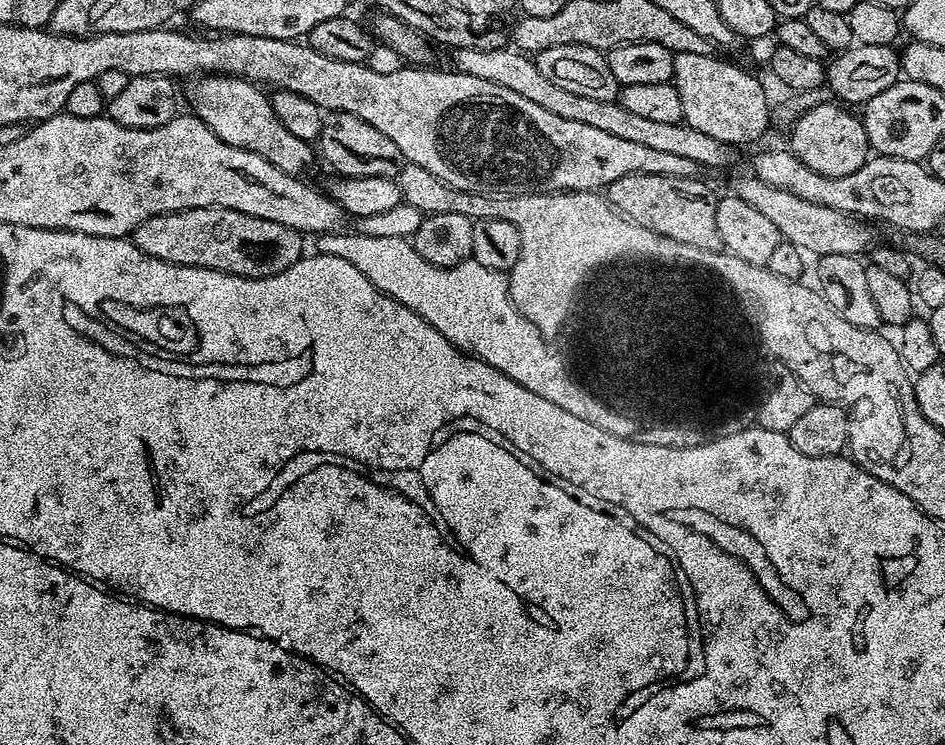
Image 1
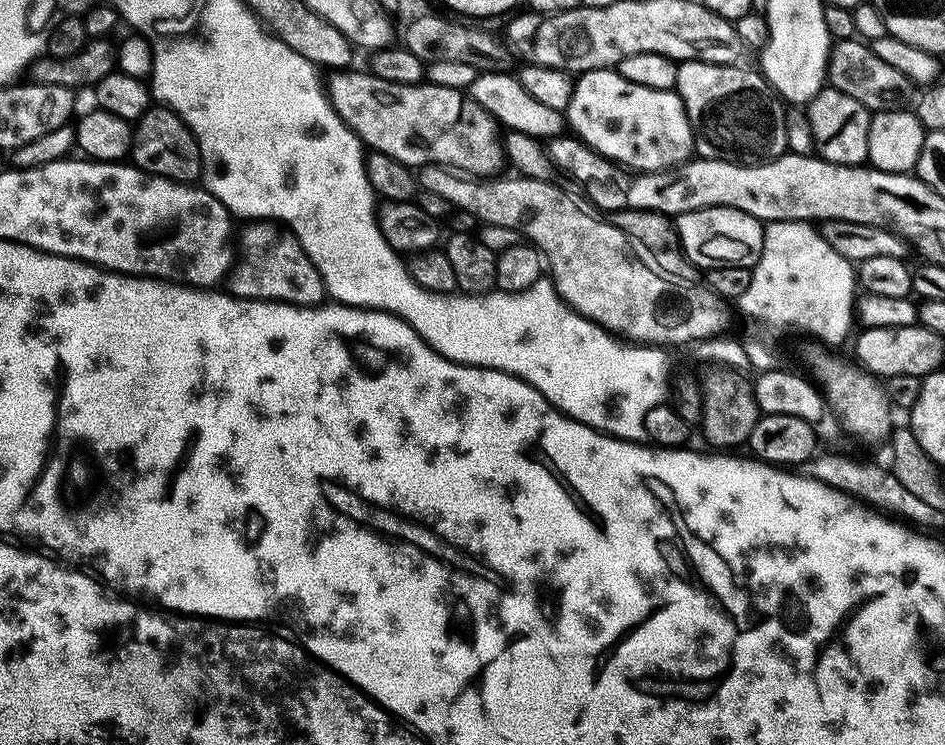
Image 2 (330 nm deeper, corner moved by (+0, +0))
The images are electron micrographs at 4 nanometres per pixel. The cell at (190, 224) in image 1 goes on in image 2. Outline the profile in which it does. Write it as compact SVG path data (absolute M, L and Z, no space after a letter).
M257 220L245 223L240 232L240 265L227 273L227 291L241 300L274 300L301 308L313 307L325 299L324 283L306 250L287 227Z

